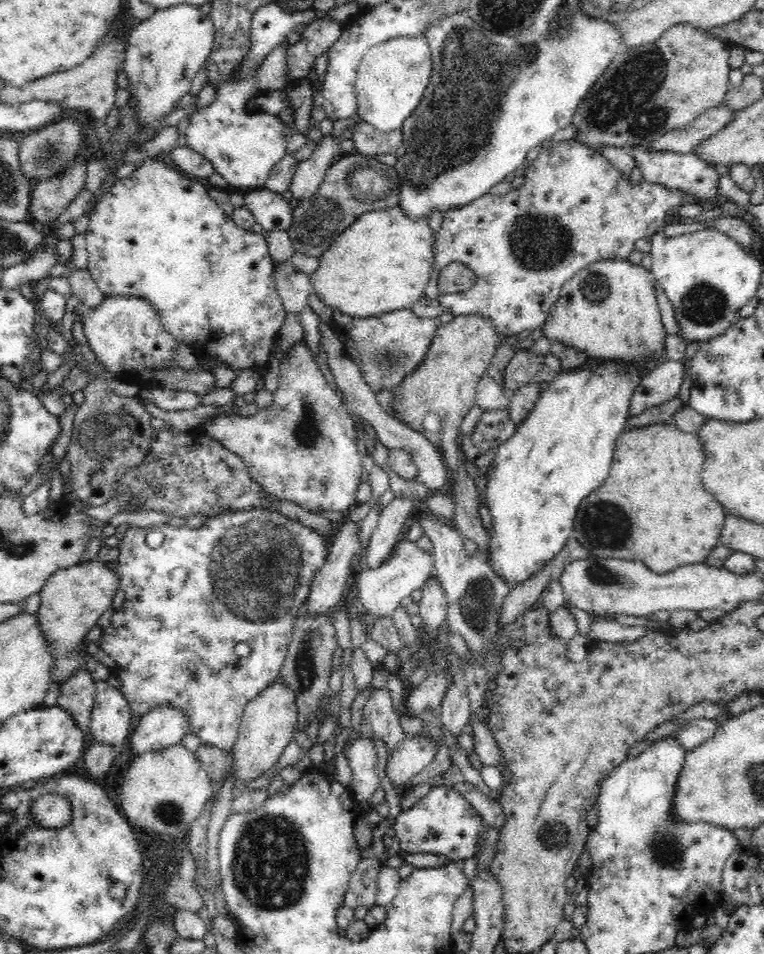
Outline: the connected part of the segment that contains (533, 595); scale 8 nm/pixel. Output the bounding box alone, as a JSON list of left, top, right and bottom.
[500,537,589,627]

